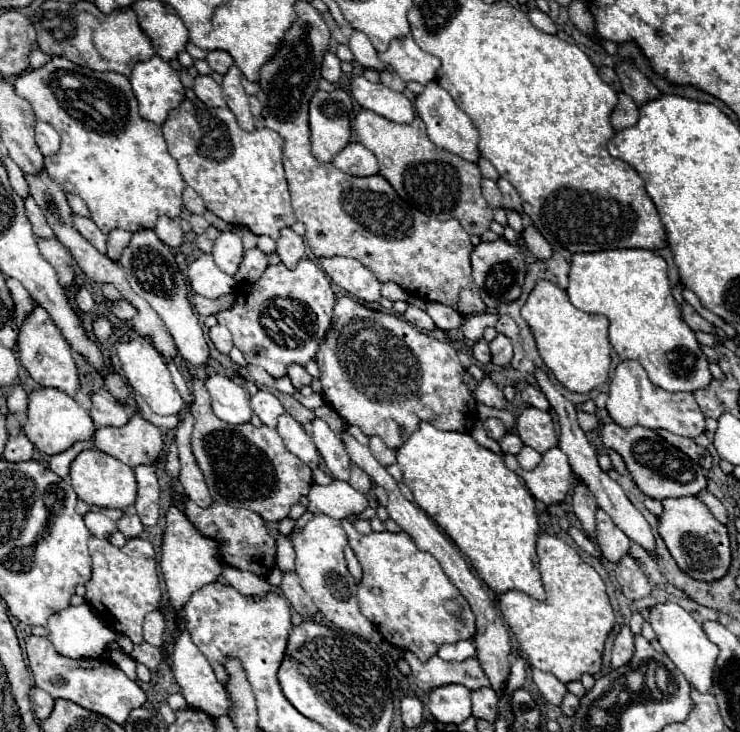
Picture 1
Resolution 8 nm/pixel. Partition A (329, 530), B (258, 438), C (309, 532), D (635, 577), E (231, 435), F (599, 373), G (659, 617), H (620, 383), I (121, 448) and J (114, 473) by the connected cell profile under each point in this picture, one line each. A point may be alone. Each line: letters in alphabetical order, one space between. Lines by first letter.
A C
B E
D
F
G
H
I
J

